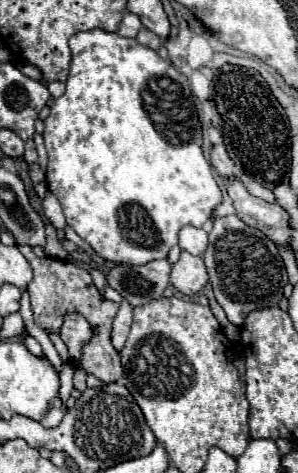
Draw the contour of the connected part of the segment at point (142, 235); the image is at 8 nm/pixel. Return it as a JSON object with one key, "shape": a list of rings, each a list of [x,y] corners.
{"shape":[[[88,30],[88,32],[78,32],[70,38],[70,50],[72,50],[72,62],[70,62],[70,74],[66,80],[66,92],[54,102],[50,116],[44,120],[44,144],[48,150],[48,170],[46,170],[46,180],[48,180],[48,190],[60,200],[64,208],[66,222],[74,228],[74,232],[90,244],[90,248],[102,256],[104,260],[110,262],[124,262],[132,266],[142,266],[152,260],[166,258],[170,248],[178,244],[178,232],[182,226],[204,226],[206,220],[210,220],[214,208],[222,202],[222,192],[212,176],[212,166],[202,154],[202,126],[198,120],[198,112],[192,100],[190,84],[188,78],[178,72],[170,60],[160,58],[154,50],[138,44],[134,38],[122,38],[114,32],[106,30]]]}

